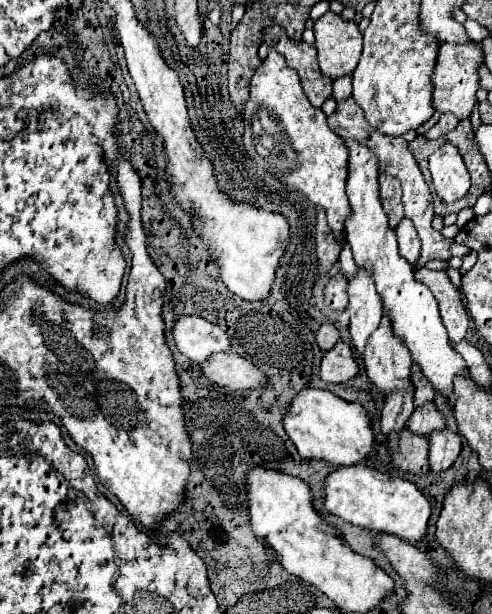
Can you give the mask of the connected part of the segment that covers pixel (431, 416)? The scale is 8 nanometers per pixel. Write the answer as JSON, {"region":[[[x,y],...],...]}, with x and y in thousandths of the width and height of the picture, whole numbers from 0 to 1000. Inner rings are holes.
{"region":[[[868,656],[868,660],[839,669],[839,676],[835,676],[831,689],[827,689],[827,699],[835,705],[843,705],[843,708],[868,712],[876,702],[904,699],[904,682],[888,673],[880,656]]]}

